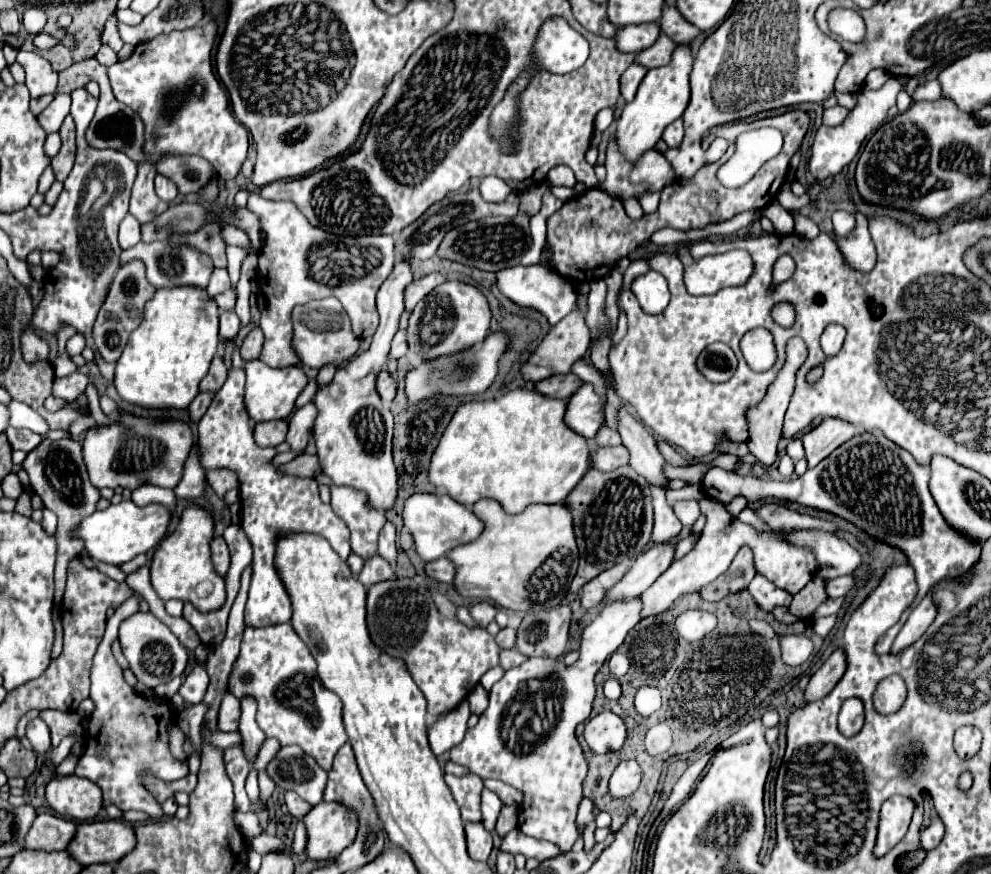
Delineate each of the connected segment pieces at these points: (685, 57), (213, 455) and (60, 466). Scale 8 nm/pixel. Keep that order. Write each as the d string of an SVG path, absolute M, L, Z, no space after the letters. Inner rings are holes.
M679 44L671 54L671 62L661 68L653 68L645 74L637 96L631 104L627 104L617 120L617 142L627 160L637 160L645 150L651 150L661 138L667 124L681 118L689 104L689 74L691 74L691 46Z
M231 368L227 382L217 392L209 410L199 422L199 446L201 446L201 454L203 454L201 460L205 470L227 468L233 470L239 478L239 498L243 508L241 526L253 546L253 578L251 578L251 590L248 592L245 605L245 626L261 628L261 626L289 622L291 618L291 600L273 566L277 536L293 530L319 534L329 540L331 548L339 552L343 560L347 560L351 546L349 546L347 524L327 504L321 502L317 480L283 474L279 466L273 464L277 450L261 448L255 444L253 420L245 410L243 396L245 396L245 372Z
M43 438L43 442L31 450L23 462L25 472L31 478L31 488L35 494L43 498L43 504L47 510L55 512L59 522L57 522L57 564L55 564L55 604L61 604L63 590L65 590L65 578L67 578L67 568L69 562L83 552L83 544L79 540L71 540L71 528L79 524L79 520L91 516L95 512L95 506L99 502L99 490L89 482L87 468L83 464L83 452L81 444L75 440L49 440Z

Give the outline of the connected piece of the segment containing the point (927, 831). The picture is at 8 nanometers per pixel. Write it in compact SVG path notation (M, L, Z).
M935 816L935 818L931 820L931 824L921 830L921 844L923 844L923 848L925 848L925 850L935 848L935 846L941 842L943 832L945 832L945 830L943 830L943 822Z

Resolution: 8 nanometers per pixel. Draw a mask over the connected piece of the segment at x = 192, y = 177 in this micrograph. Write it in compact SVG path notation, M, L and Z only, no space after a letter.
M165 156L159 160L157 170L171 178L183 196L199 192L217 174L207 160L197 156Z

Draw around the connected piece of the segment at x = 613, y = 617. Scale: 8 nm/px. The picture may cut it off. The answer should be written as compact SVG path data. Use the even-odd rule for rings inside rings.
M635 598L605 608L581 634L579 660L571 666L553 664L551 670L547 670L559 680L549 674L547 678L543 678L543 674L539 676L539 660L527 660L521 666L507 670L503 678L491 688L489 708L479 716L477 726L473 730L467 730L463 742L451 750L453 762L467 766L483 780L495 778L523 790L525 800L519 808L519 828L527 836L559 844L563 852L571 850L571 846L579 838L575 816L577 806L583 798L581 782L587 774L587 762L575 738L575 728L591 714L591 706L595 700L595 674L599 672L603 662L623 644L629 630L641 620L639 604L641 598ZM527 680L539 680L543 684L543 700L539 704L539 710L533 712L527 712L525 708L531 696Z

